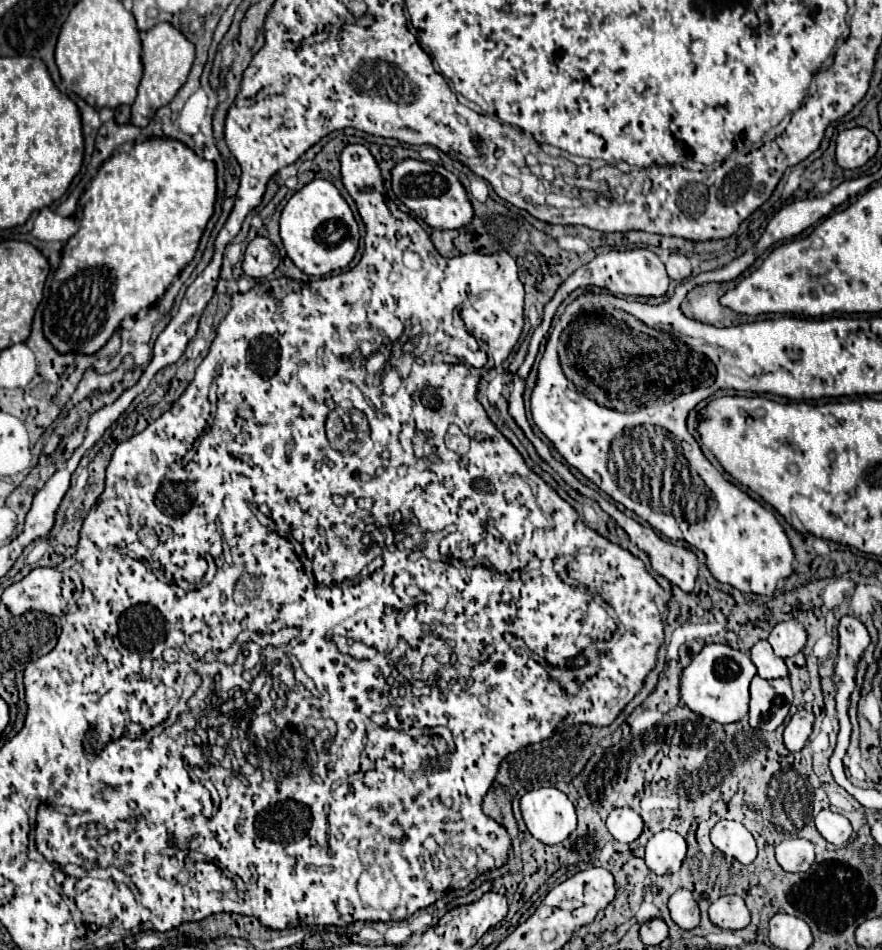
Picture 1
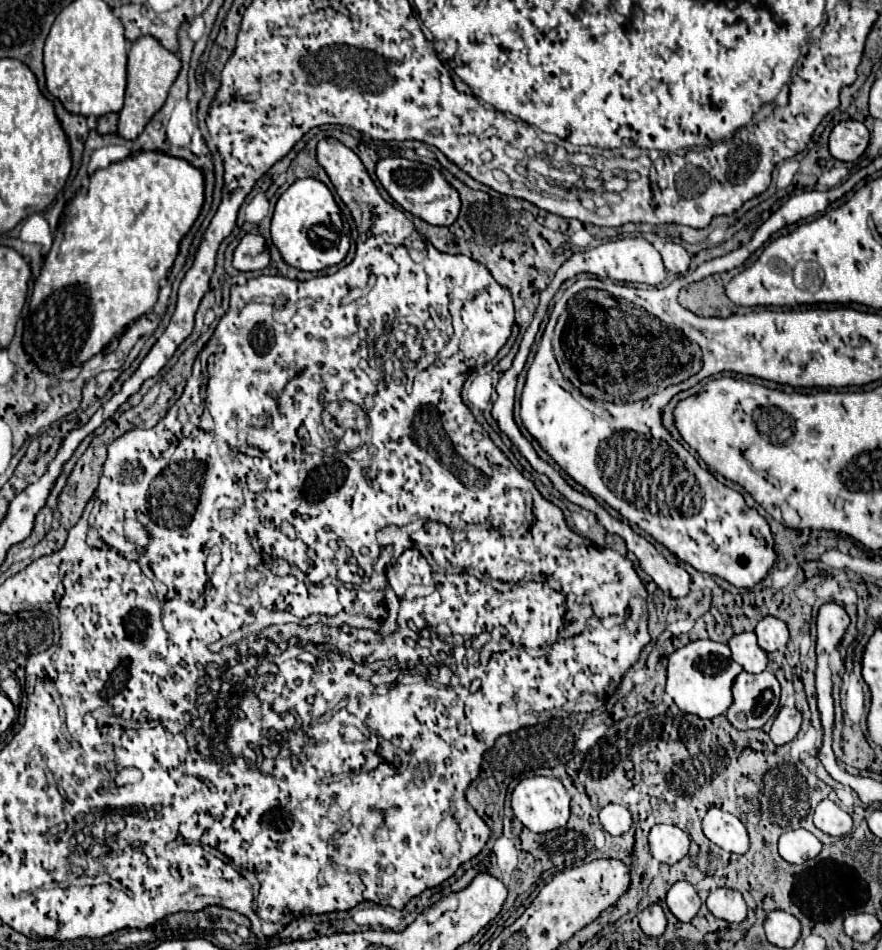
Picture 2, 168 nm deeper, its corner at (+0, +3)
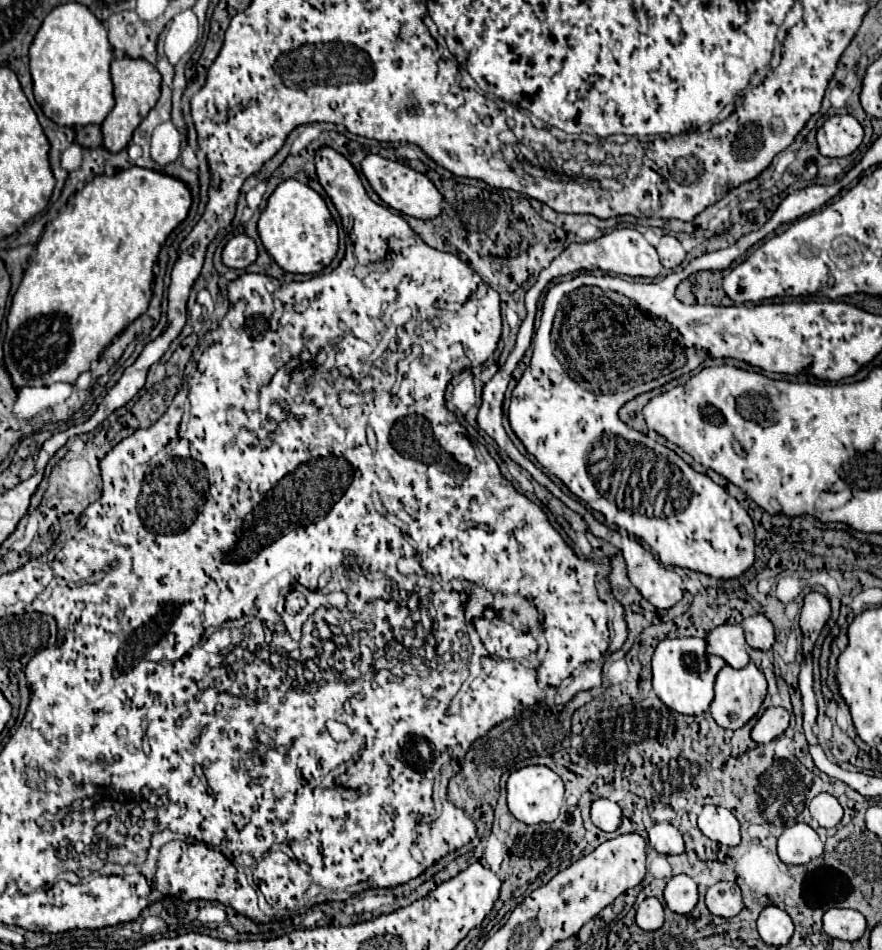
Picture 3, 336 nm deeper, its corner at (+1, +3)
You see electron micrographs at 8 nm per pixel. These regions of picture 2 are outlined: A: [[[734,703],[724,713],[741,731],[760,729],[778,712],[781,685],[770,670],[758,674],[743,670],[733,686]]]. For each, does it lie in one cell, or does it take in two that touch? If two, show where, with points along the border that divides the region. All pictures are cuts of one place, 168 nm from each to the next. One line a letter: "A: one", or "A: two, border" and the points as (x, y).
A: one

